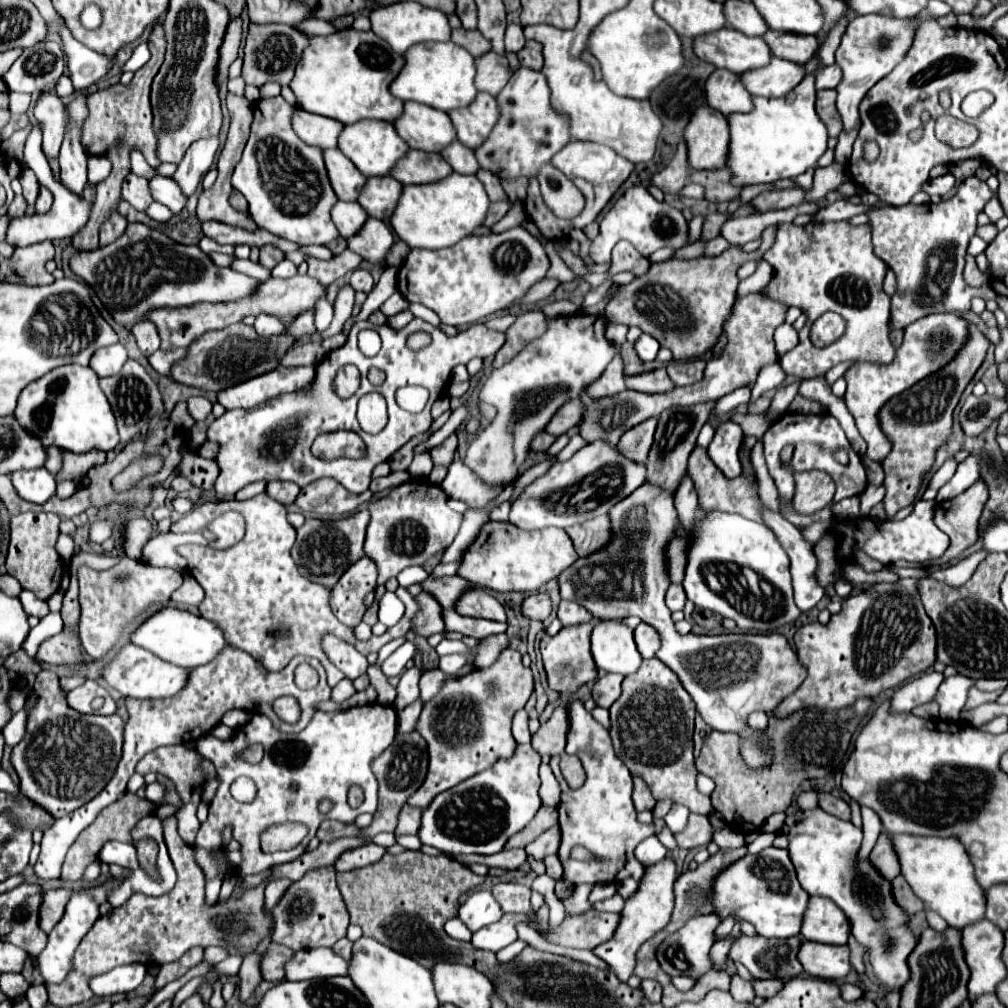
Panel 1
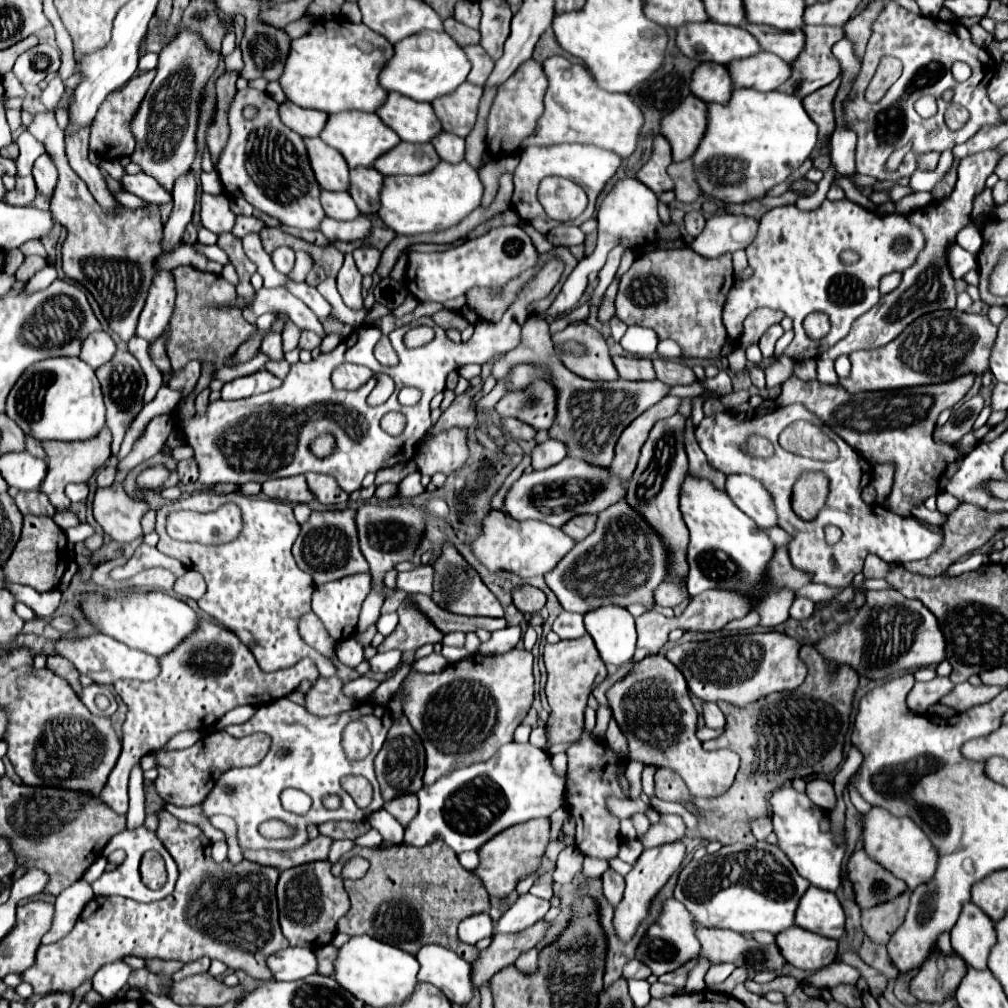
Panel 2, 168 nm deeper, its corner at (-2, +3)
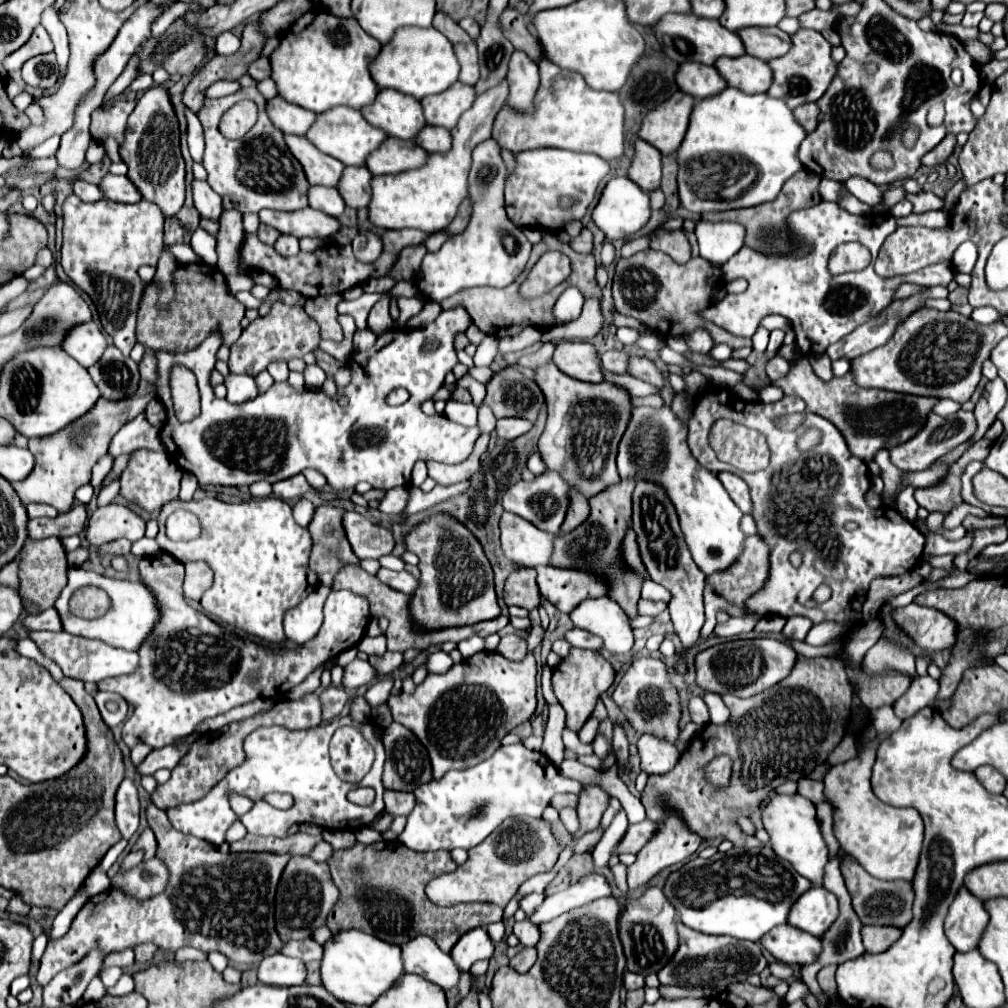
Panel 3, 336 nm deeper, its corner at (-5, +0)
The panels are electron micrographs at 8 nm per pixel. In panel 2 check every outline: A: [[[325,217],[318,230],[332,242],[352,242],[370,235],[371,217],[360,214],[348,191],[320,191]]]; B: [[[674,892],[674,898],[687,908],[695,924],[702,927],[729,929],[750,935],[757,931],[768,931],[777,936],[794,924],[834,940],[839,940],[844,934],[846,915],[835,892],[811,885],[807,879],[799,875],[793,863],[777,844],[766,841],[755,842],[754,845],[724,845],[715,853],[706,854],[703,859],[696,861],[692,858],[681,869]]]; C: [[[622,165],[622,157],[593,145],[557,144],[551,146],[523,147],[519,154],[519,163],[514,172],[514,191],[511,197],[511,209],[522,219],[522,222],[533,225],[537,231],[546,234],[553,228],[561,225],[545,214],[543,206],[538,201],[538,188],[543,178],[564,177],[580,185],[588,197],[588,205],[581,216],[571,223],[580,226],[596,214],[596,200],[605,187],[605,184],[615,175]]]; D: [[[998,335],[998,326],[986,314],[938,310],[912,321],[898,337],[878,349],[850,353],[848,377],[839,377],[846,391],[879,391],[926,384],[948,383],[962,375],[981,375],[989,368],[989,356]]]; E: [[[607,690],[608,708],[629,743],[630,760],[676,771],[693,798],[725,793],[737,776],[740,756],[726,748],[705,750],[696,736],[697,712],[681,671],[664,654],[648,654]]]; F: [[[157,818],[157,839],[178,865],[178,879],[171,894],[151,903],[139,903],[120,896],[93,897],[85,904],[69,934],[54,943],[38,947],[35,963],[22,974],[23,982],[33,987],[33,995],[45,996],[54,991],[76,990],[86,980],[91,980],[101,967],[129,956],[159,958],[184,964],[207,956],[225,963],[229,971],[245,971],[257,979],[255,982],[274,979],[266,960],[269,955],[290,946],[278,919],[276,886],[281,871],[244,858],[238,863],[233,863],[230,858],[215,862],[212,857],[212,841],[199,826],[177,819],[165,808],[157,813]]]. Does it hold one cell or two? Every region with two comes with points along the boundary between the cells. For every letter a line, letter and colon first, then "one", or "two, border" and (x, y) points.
A: two, border (360, 214), (347, 220), (333, 218), (328, 215), (325, 216)
B: two, border (811, 885), (799, 899), (795, 910), (794, 923)
C: one
D: one
E: one
F: one

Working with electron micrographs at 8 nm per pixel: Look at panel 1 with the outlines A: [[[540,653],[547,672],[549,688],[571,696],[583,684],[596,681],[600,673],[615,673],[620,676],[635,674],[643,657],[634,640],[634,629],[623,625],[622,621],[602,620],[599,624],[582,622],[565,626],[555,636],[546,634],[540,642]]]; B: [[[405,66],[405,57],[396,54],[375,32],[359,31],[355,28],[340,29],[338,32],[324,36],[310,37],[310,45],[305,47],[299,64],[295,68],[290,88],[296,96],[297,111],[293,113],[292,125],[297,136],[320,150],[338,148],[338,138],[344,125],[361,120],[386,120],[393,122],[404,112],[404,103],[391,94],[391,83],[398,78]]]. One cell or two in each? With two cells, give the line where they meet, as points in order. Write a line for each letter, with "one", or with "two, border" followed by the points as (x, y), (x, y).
A: two, border (594, 625), (589, 636), (589, 648), (592, 660), (599, 673)
B: two, border (297, 107), (332, 117), (343, 125)

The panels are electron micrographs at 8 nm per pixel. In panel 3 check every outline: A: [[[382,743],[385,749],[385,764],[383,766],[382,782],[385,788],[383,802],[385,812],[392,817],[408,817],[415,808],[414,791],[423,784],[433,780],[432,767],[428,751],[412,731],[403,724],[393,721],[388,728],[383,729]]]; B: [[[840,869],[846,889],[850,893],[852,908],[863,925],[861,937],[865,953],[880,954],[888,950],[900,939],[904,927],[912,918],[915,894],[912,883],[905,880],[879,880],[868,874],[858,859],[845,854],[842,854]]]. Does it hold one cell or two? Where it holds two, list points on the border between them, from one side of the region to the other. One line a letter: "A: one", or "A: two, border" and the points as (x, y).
A: two, border (385, 790), (392, 789), (396, 792), (410, 791), (412, 793)
B: two, border (863, 925), (897, 925), (902, 929)

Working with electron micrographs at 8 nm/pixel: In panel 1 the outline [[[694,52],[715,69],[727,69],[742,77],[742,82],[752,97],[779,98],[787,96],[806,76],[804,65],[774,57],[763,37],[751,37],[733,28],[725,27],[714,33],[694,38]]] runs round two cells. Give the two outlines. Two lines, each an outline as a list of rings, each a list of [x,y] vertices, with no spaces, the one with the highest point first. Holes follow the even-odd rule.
[[[725,27],[714,33],[694,38],[694,52],[701,60],[709,62],[715,69],[727,69],[731,73],[742,76],[750,70],[765,68],[774,58],[771,49],[763,37],[751,37],[733,28]]]
[[[774,57],[765,68],[744,72],[741,77],[752,97],[779,98],[790,94],[806,74],[804,65]]]

